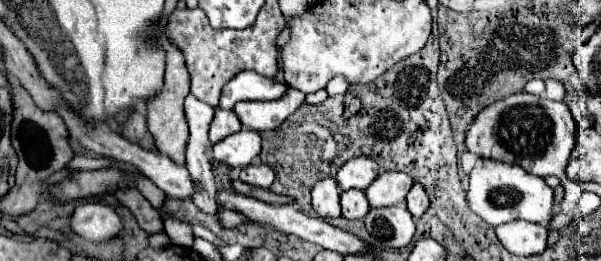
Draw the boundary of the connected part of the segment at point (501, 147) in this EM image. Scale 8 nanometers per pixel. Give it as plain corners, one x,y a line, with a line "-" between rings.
512,94
504,100
498,100
490,106
486,106
478,116
476,122
470,126
466,132
466,148
468,152
480,156
480,158
490,158
490,160
500,160
508,164
518,164
526,172
546,178
546,176
556,176
560,184
564,186
564,198
560,204
560,212
552,218
548,224
548,232
560,232
564,226
568,226
578,210
580,196
584,188
566,176
566,164
570,160
570,152
574,150
574,136
578,134
578,126
574,120
574,114
568,104
564,102
552,102
542,96
534,94

